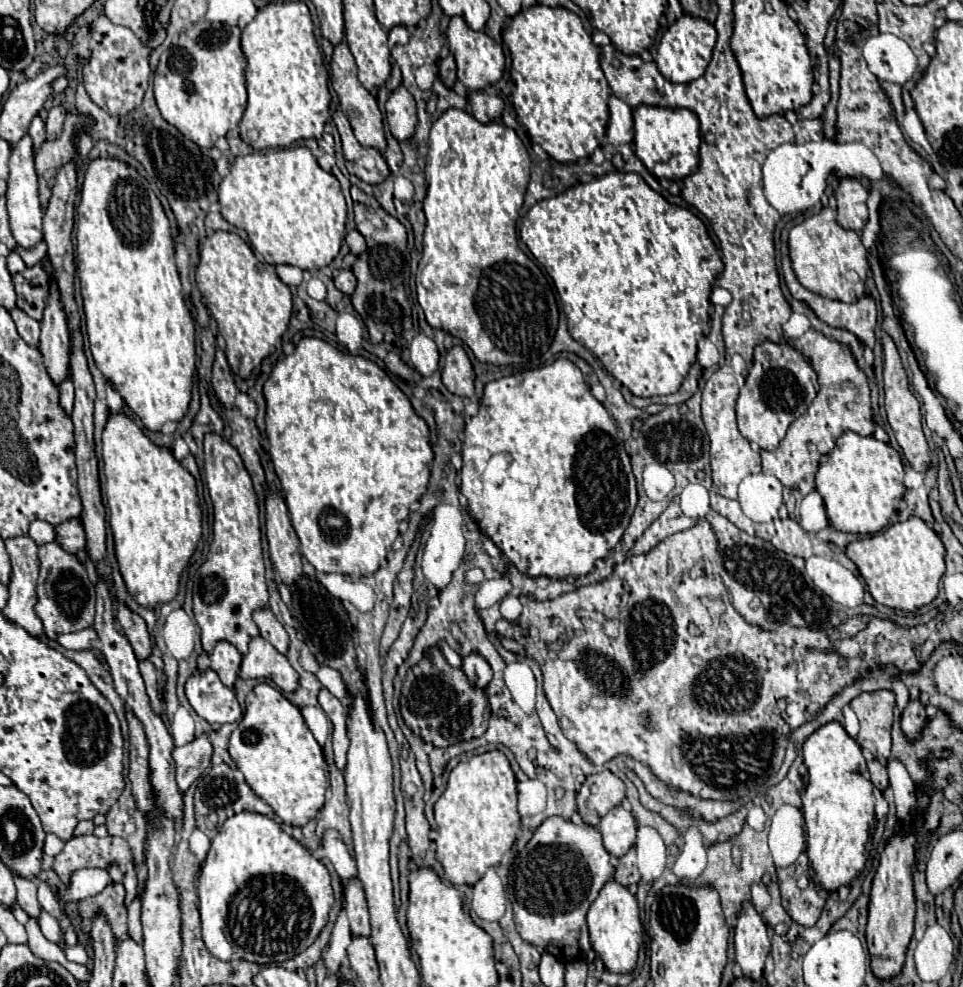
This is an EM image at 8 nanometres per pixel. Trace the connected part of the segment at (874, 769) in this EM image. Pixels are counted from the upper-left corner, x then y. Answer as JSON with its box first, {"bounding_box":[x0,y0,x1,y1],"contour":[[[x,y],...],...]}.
{"bounding_box":[868,759,888,791],"contour":[[[872,759],[872,761],[868,763],[868,771],[870,771],[870,781],[874,783],[874,787],[878,787],[880,791],[884,791],[884,787],[888,785],[886,767],[884,767],[878,759]]]}

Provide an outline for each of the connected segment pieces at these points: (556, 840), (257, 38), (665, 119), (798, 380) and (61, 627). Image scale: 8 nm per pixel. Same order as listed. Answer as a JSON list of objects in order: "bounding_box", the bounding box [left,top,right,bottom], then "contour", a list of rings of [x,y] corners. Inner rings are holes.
[{"bounding_box":[506,817,614,963],"contour":[[[548,817],[534,833],[534,837],[526,845],[528,851],[528,867],[514,867],[508,875],[506,893],[514,907],[514,923],[520,933],[520,937],[540,949],[546,949],[548,953],[556,955],[562,963],[572,963],[582,957],[588,937],[588,925],[586,925],[586,911],[604,887],[608,879],[614,877],[614,865],[612,855],[602,845],[602,835],[592,825],[574,825],[572,821],[566,821],[562,817]]]},{"bounding_box":[240,1,330,149],"contour":[[[302,1],[268,3],[244,27],[242,51],[248,59],[248,107],[240,121],[240,137],[254,149],[290,147],[300,139],[322,139],[330,107],[328,71],[314,39],[308,7]]]},{"bounding_box":[634,105,698,179],"contour":[[[638,105],[638,109],[634,109],[634,147],[636,155],[654,177],[684,179],[698,169],[698,115],[690,109]]]},{"bounding_box":[736,341,818,451],"contour":[[[764,341],[754,347],[752,369],[740,389],[736,417],[740,433],[760,449],[774,451],[784,439],[790,423],[798,419],[818,395],[818,375],[810,365],[810,357],[790,343]]]},{"bounding_box":[36,543,94,641],"contour":[[[46,543],[38,551],[40,557],[40,577],[38,577],[38,603],[36,615],[44,623],[44,633],[48,639],[56,641],[58,633],[74,633],[94,625],[94,585],[86,575],[86,567],[76,559],[76,555],[66,553],[58,543]]]}]

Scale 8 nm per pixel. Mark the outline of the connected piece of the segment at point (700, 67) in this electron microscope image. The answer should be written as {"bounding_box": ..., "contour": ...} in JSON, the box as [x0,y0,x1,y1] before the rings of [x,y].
{"bounding_box":[656,13,716,83],"contour":[[[684,13],[682,17],[678,17],[668,31],[664,33],[660,45],[658,45],[658,55],[656,55],[656,65],[660,69],[660,73],[674,83],[688,83],[692,79],[698,79],[712,57],[712,49],[716,43],[716,29],[710,21],[694,17],[690,13]]]}

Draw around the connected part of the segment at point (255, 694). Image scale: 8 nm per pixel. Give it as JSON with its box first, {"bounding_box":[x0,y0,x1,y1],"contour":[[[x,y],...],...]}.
{"bounding_box":[230,683,328,827],"contour":[[[258,683],[248,693],[238,733],[230,735],[230,757],[244,773],[252,791],[262,797],[284,823],[302,827],[314,819],[324,805],[328,777],[324,771],[322,747],[306,727],[300,709],[276,687]]]}

